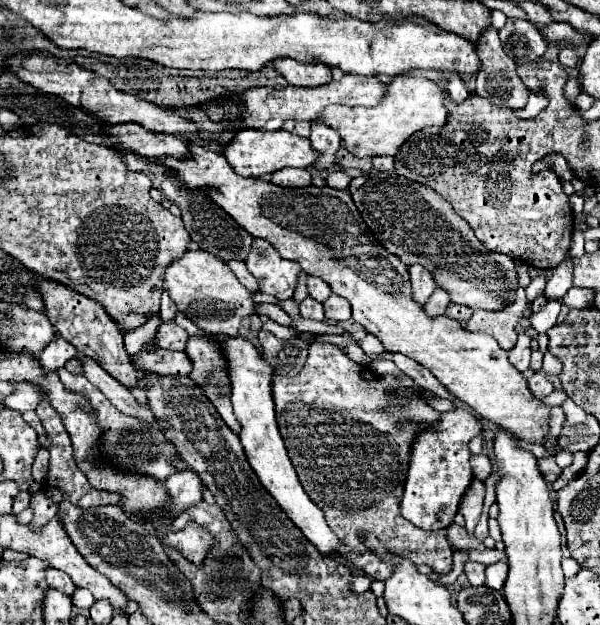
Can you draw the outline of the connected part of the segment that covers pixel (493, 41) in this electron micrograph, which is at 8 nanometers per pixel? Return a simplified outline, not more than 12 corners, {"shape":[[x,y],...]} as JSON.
{"shape":[[495,27],[477,41],[483,67],[475,93],[521,109],[529,91]]}

